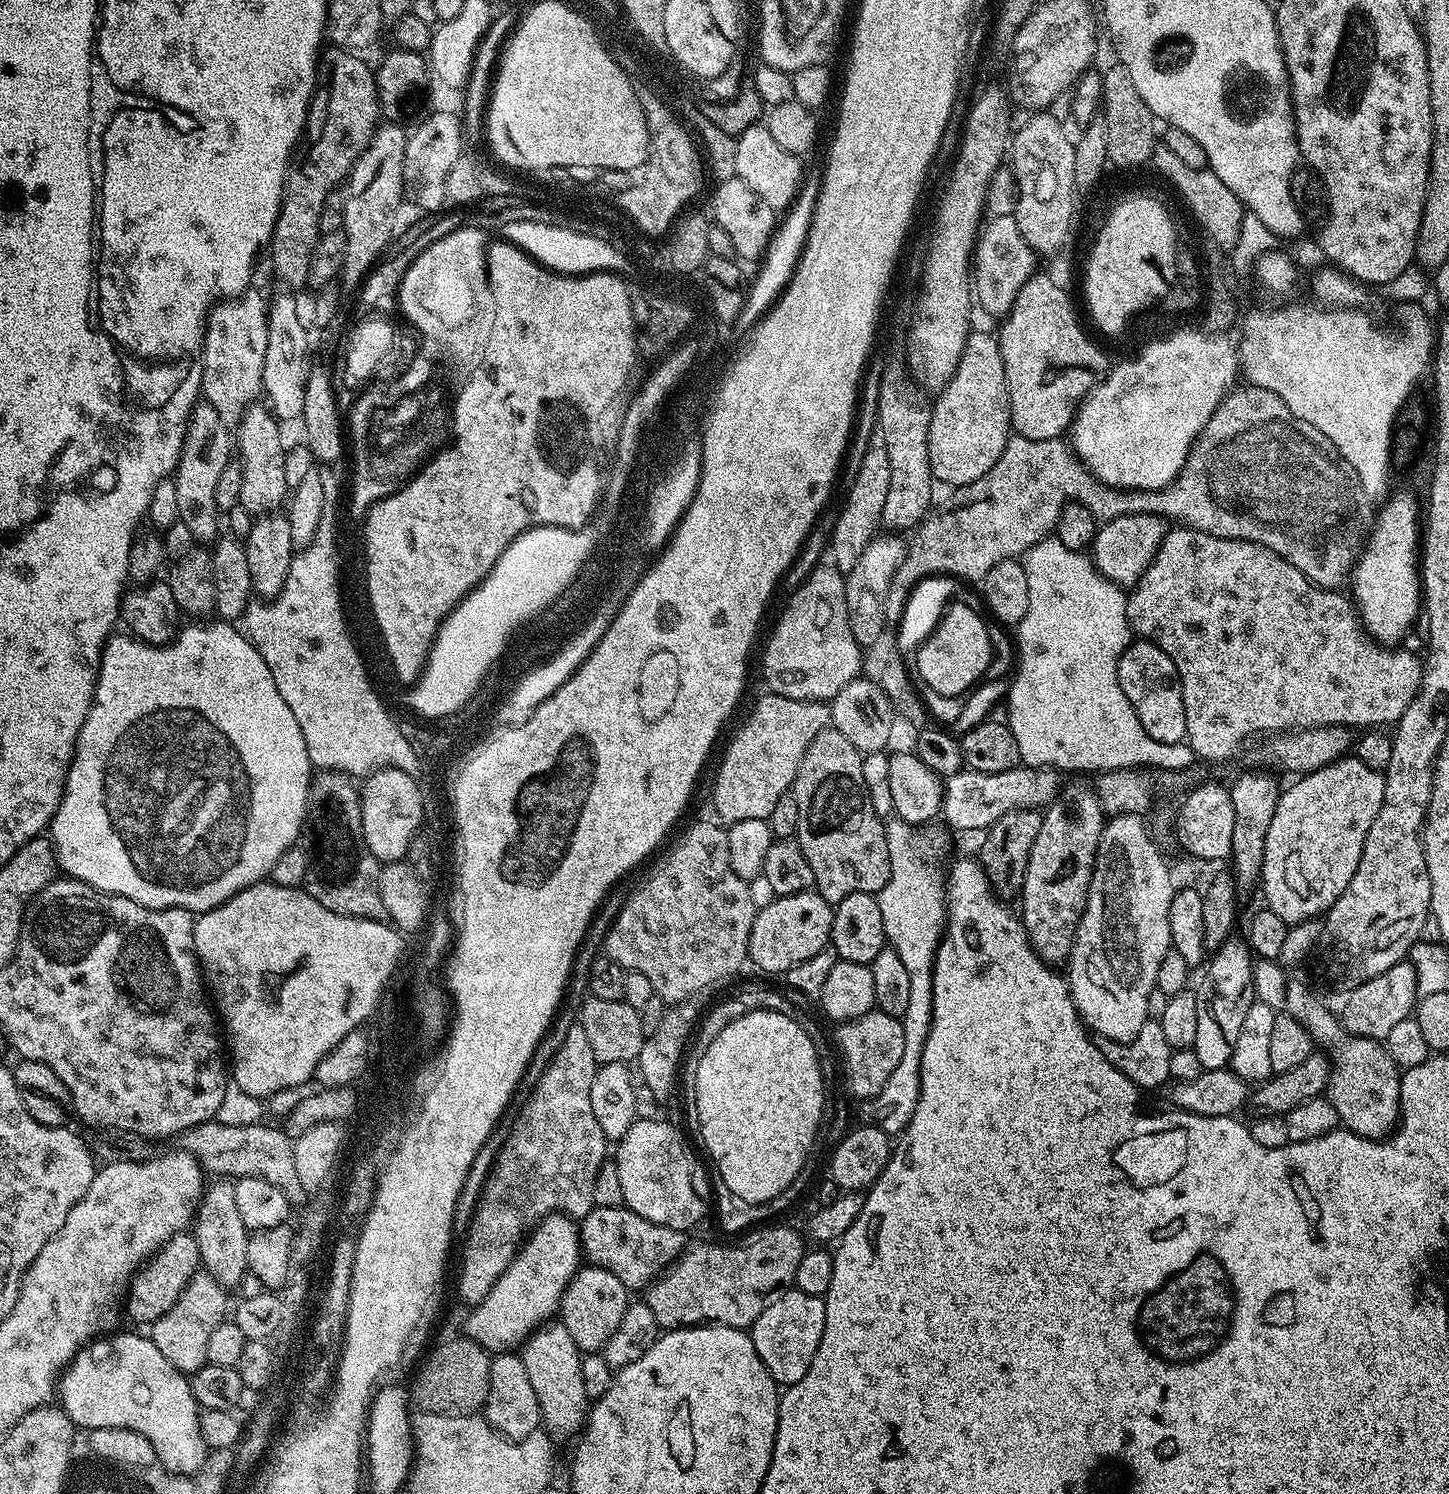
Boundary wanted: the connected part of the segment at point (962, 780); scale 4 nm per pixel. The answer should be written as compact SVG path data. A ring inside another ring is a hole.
M1017 766L1002 773L980 773L971 770L956 772L947 777L942 784L945 820L943 823L949 829L957 828L960 832L979 833L981 830L987 830L994 822L998 822L1002 814L1010 814L1010 810L1019 808L1043 810L1061 795L1060 776L1061 773L1054 768L1027 766Z

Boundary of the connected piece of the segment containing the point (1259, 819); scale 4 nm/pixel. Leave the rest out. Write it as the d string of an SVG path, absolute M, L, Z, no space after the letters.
M1271 771L1268 772L1244 772L1230 784L1234 806L1234 842L1230 857L1230 875L1241 893L1252 887L1255 889L1260 883L1266 830L1270 828L1270 818L1274 816L1274 806L1282 791L1282 784L1271 776Z

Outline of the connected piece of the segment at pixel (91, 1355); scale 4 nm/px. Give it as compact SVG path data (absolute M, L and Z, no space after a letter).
M124 1332L121 1336L96 1338L81 1348L72 1363L63 1369L58 1381L58 1400L65 1414L77 1429L129 1428L142 1434L150 1442L153 1457L168 1474L188 1475L190 1468L202 1466L206 1445L200 1433L201 1409L196 1403L189 1377L180 1372L158 1351L147 1335L135 1336Z

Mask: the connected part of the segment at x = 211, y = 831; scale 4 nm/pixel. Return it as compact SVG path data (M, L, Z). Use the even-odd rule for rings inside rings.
M219 618L213 619L211 622L192 622L189 624L192 624L189 628L184 626L177 631L176 638L172 643L163 646L146 644L143 640L135 639L128 634L109 636L107 644L104 645L104 654L100 657L100 674L96 682L96 692L92 696L92 705L76 739L76 752L72 755L72 765L68 767L68 777L64 783L64 797L60 799L60 809L54 814L50 825L50 839L56 845L59 867L63 871L65 868L68 871L65 873L71 879L81 880L98 890L109 892L115 896L125 896L147 908L187 908L189 912L199 914L209 912L212 908L226 903L231 896L238 895L242 890L249 888L251 884L267 881L271 877L274 862L278 862L278 858L282 858L284 851L293 847L301 839L304 817L308 815L308 785L314 775L314 769L308 757L306 742L302 738L302 730L298 730L298 722L294 718L294 713L290 710L290 706L286 706L282 694L278 694L278 686L274 686L274 674L270 674L270 666L266 666L262 654L258 654L258 650L252 645L252 641L248 639L247 635L235 623L225 622Z

